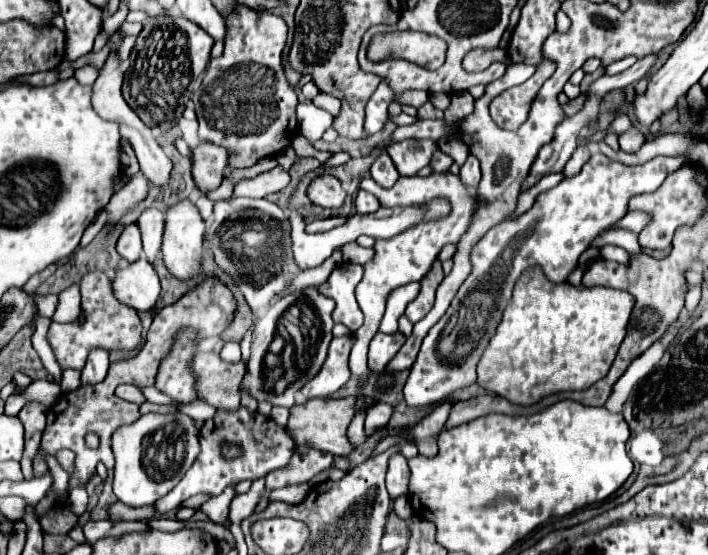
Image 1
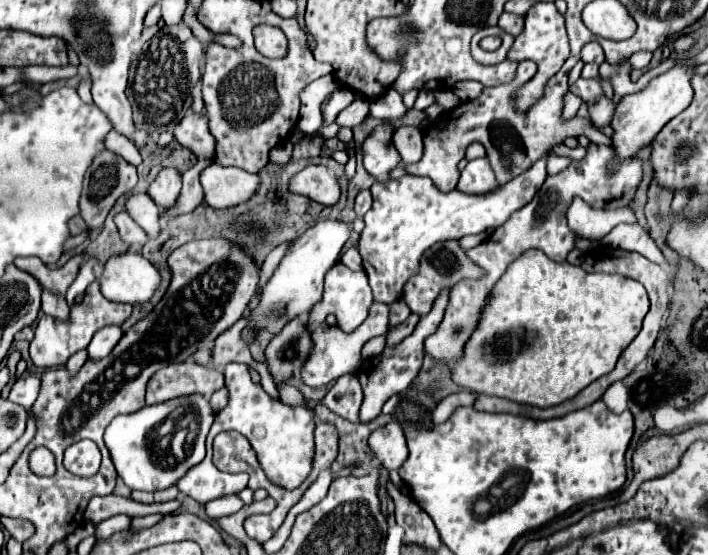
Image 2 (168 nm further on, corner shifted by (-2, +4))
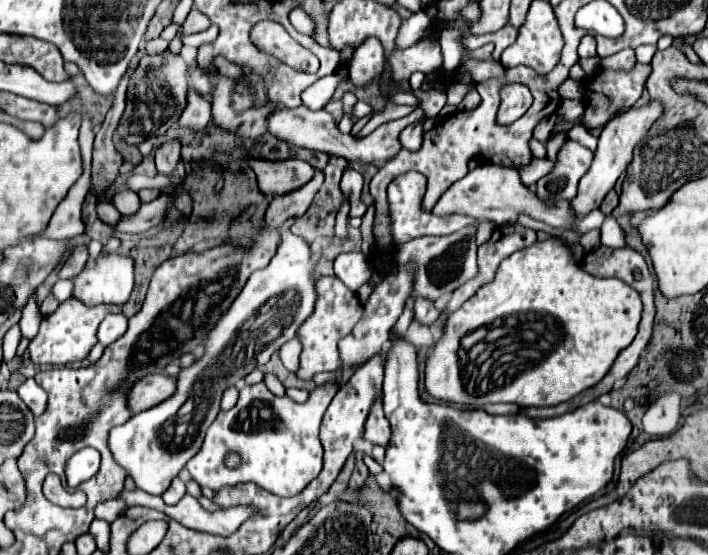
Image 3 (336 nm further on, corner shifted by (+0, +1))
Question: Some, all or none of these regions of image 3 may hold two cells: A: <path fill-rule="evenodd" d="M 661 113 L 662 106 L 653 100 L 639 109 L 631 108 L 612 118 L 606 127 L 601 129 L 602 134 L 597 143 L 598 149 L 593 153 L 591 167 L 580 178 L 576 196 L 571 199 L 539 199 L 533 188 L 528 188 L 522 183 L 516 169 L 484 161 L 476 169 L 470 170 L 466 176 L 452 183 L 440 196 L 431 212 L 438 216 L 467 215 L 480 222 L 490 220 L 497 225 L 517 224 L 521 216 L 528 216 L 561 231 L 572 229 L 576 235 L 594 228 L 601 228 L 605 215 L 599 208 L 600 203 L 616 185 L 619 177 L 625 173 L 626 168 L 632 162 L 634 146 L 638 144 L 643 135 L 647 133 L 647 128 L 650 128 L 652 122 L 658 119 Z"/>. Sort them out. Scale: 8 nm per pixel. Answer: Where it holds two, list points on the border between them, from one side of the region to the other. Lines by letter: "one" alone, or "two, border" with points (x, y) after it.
A: two, border (569, 199), (569, 208), (577, 217), (581, 217), (598, 208)

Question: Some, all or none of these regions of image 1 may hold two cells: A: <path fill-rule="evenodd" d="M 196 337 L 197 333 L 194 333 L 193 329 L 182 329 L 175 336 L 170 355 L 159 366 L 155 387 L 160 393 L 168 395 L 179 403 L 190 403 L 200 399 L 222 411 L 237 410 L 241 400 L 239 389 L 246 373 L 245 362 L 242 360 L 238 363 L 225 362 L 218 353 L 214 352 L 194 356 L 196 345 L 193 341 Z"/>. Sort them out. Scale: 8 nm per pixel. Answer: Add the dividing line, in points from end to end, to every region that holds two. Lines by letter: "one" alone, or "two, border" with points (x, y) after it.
A: two, border (194, 356), (189, 361), (189, 366), (194, 378), (193, 389), (198, 398)

